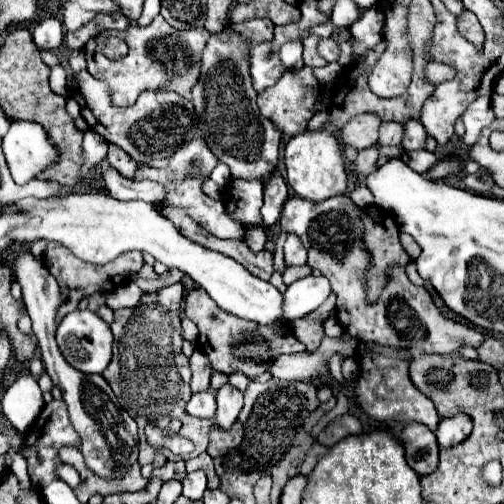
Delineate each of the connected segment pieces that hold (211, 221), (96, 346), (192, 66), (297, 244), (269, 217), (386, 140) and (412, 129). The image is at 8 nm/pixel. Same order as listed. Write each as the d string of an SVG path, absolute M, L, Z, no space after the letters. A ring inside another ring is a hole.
M195 138L193 142L181 146L171 158L169 164L165 168L149 168L149 166L139 166L135 170L135 180L153 180L159 182L161 186L165 186L167 196L163 202L169 202L171 206L183 208L187 212L187 216L191 216L201 228L205 228L209 234L217 236L217 238L235 238L235 240L243 240L245 230L241 230L241 226L237 226L237 222L233 222L227 214L225 214L225 206L221 200L213 200L209 196L203 194L203 182L209 178L211 170L217 166L217 158L215 154L205 146L205 142L201 138Z
M75 310L67 314L57 328L57 346L63 358L83 374L101 374L113 358L113 334L109 324L105 324L91 310Z
M157 16L149 26L129 26L123 32L115 32L119 38L123 38L129 46L129 54L121 60L107 60L101 54L101 48L97 38L91 38L85 46L87 56L87 70L97 80L107 82L111 92L111 102L119 108L133 106L135 100L143 90L155 90L155 88L167 88L177 94L187 94L193 84L199 78L201 72L201 50L205 48L205 42L209 40L209 32L205 28L193 28L187 32L179 32L173 26L165 22L163 16ZM161 42L167 42L165 52L159 50L159 56L155 54L155 48L161 48Z
M287 234L285 240L285 262L287 264L305 264L307 262L307 250L303 248L297 234Z
M281 174L269 176L269 180L265 182L265 204L261 208L261 216L267 226L273 226L279 220L287 198L289 198L289 190L283 176Z
M383 122L379 128L379 146L397 146L401 142L401 124Z
M407 120L403 122L403 142L401 146L411 152L411 150L421 150L423 144L425 144L425 138L427 138L427 132L423 128L423 124L419 120Z

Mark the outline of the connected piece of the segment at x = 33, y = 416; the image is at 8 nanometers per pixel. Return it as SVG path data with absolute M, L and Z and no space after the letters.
M21 374L15 380L15 384L5 392L1 406L3 406L5 418L19 432L25 432L31 424L34 424L45 406L45 402L43 394L39 390L39 384L33 382L33 376Z

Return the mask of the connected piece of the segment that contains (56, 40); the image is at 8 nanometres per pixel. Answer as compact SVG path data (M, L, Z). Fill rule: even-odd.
M55 16L41 20L33 30L33 42L39 50L57 50L63 44L63 38L63 24Z

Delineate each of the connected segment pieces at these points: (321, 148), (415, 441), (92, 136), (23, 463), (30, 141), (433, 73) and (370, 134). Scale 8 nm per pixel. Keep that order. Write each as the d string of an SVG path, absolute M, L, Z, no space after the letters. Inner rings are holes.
M309 130L291 138L285 146L287 184L297 196L309 202L323 202L327 198L347 192L347 174L343 166L343 152L337 138L327 130Z
M411 422L401 432L401 442L405 446L405 458L409 466L419 474L431 474L439 464L439 444L435 434L425 426Z
M91 128L85 132L83 154L85 154L85 164L81 168L81 176L79 176L81 180L87 178L91 168L99 166L105 160L105 156L107 156L107 142L95 130L91 130Z
M10 450L8 454L13 458L13 462L10 467L11 472L17 476L23 488L30 488L31 480L28 473L27 461L21 455L17 455L14 450Z
M25 120L11 122L11 128L3 138L3 152L17 184L29 182L57 158L43 126Z
M429 62L425 66L425 78L431 82L431 84L441 84L449 78L455 76L455 70L447 64L439 64L439 62Z
M359 114L351 118L341 128L341 144L351 146L355 150L365 150L377 144L377 126L381 124L379 118L373 118L373 114Z

